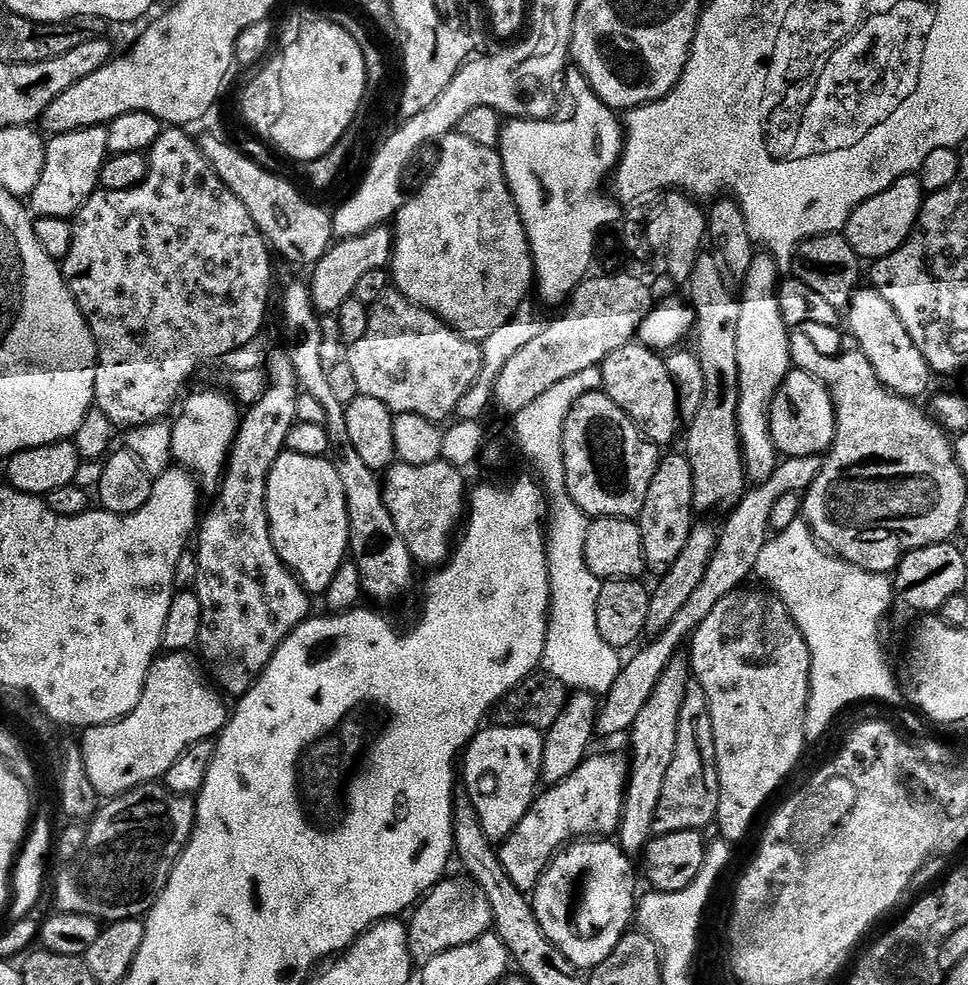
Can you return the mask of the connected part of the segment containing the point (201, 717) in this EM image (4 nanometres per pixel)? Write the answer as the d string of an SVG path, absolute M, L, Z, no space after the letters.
M188 652L161 655L152 662L146 686L142 690L142 698L138 706L134 706L132 713L109 724L83 729L84 744L81 743L79 749L84 756L86 774L90 774L90 782L94 782L97 797L123 796L125 792L138 786L159 781L166 774L166 770L170 770L170 766L178 762L178 758L187 748L194 746L199 740L219 737L220 731L228 722L230 708L229 705L224 705L225 697L213 687L202 668L200 673L199 667L201 665L197 657Z

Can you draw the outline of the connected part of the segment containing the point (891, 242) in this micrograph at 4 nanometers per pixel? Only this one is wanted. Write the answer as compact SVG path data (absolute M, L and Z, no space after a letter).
M919 175L898 178L894 186L882 190L882 194L874 194L874 198L862 202L862 206L850 214L842 235L850 242L850 246L854 246L854 254L858 254L861 261L875 262L886 258L912 237L925 199L926 193L920 184Z

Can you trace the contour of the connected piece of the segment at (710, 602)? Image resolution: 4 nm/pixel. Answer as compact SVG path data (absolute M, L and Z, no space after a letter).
M790 456L777 463L774 474L770 478L759 481L749 487L736 507L727 513L724 525L721 523L716 538L716 549L710 558L710 566L706 566L706 574L702 574L702 582L698 582L698 590L686 601L686 606L674 614L670 626L656 636L651 642L645 643L639 650L633 651L632 657L623 661L618 678L614 678L614 686L603 697L598 708L596 731L603 736L620 736L631 733L634 722L638 722L638 713L646 706L650 694L654 694L654 686L658 686L658 678L662 678L662 670L670 666L672 659L681 651L680 647L689 643L692 633L726 598L726 594L737 591L755 573L758 566L758 553L770 539L770 514L774 510L774 502L791 492L803 494L812 487L812 483L822 474L824 456Z

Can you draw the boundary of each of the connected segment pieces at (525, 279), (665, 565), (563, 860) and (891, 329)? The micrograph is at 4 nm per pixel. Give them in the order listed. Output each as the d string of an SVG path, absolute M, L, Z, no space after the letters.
M459 130L443 136L438 148L440 161L432 177L413 200L405 199L394 217L390 280L395 291L419 308L432 312L462 339L482 342L494 330L506 326L523 300L529 299L528 291L534 288L532 251L518 206L508 189L499 151L470 142Z
M665 455L656 468L654 482L650 482L650 494L646 494L644 509L640 512L638 523L644 547L644 562L649 573L663 574L674 566L678 554L690 538L694 523L694 470L690 470L688 457Z
M584 838L557 852L537 882L530 896L534 914L542 926L545 938L565 956L573 969L597 968L629 931L638 903L632 864L633 861L620 849L619 843L608 838Z
M861 286L852 295L852 303L846 309L846 324L856 339L855 347L870 358L874 366L874 374L890 391L899 396L920 398L920 395L932 384L934 373L926 362L922 350L914 346L914 338L906 334L906 326L902 326L902 318L882 294L878 294L871 286Z

